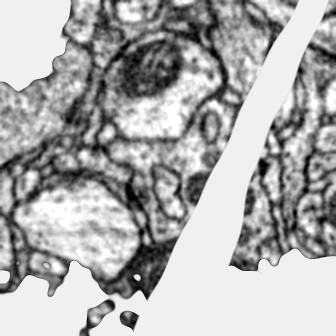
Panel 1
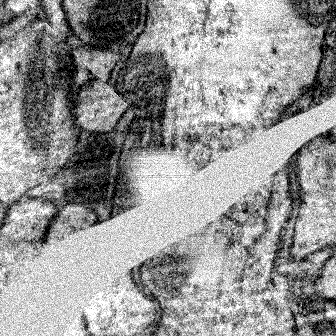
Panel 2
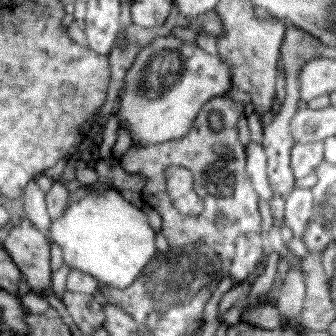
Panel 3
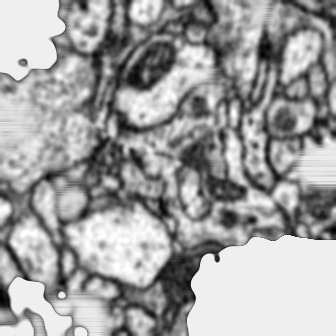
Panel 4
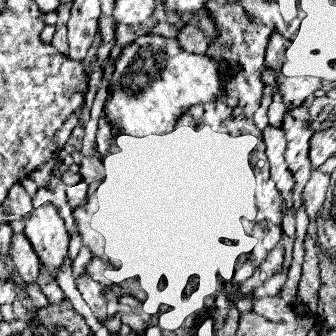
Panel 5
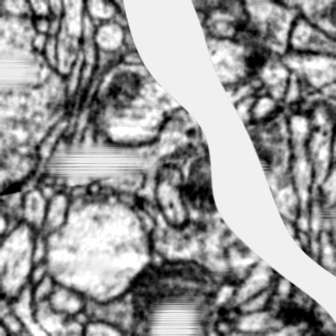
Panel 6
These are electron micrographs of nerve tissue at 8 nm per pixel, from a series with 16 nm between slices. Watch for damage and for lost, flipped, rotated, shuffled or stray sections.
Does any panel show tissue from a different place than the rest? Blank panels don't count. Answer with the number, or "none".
2

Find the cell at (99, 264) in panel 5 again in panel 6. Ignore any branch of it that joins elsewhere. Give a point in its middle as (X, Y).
(66, 302)

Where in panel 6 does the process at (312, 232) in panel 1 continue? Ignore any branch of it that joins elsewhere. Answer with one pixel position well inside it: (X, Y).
(334, 186)

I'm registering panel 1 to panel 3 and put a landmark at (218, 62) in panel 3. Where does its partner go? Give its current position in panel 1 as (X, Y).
(212, 56)

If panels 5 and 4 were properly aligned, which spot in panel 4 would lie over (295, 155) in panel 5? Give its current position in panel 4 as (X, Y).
(253, 162)

